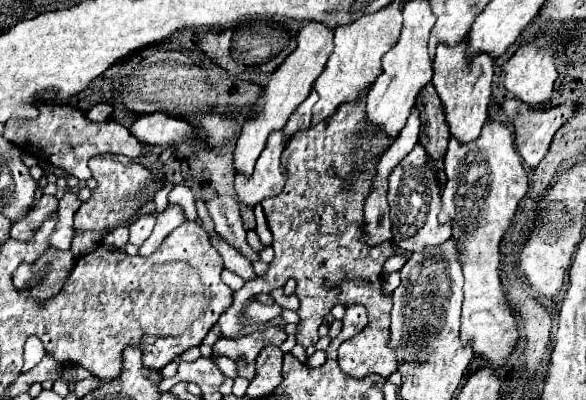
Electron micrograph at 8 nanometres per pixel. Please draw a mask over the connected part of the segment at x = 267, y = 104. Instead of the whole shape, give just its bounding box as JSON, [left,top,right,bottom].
[233,21,333,177]

